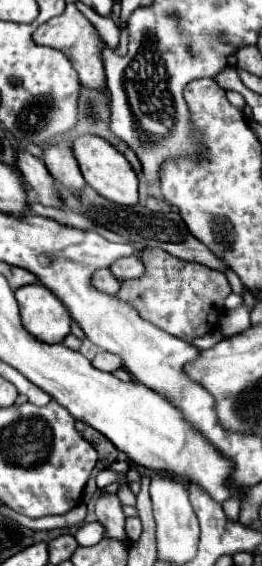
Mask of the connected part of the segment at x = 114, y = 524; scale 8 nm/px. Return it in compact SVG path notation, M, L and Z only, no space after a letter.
M115 494L97 498L95 516L97 516L99 524L105 528L105 538L123 540L123 544L129 546L129 538L125 534L125 514L123 514L121 502Z

